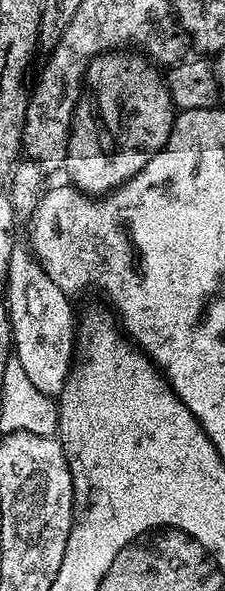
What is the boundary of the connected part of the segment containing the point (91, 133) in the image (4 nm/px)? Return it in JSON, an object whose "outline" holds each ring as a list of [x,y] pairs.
{"outline":[[[112,50],[104,52],[101,56],[96,56],[90,64],[87,65],[87,75],[85,83],[81,88],[79,103],[73,109],[73,115],[69,125],[69,135],[65,140],[65,153],[67,152],[67,172],[70,183],[78,188],[80,192],[88,194],[106,194],[114,189],[120,188],[121,185],[129,178],[133,178],[133,174],[137,174],[145,166],[145,162],[149,162],[149,158],[153,158],[153,154],[157,154],[165,146],[165,142],[171,133],[171,123],[175,121],[177,109],[171,100],[171,95],[167,89],[166,79],[161,78],[161,72],[152,61],[148,60],[146,55],[134,54],[130,56],[127,50]]]}

